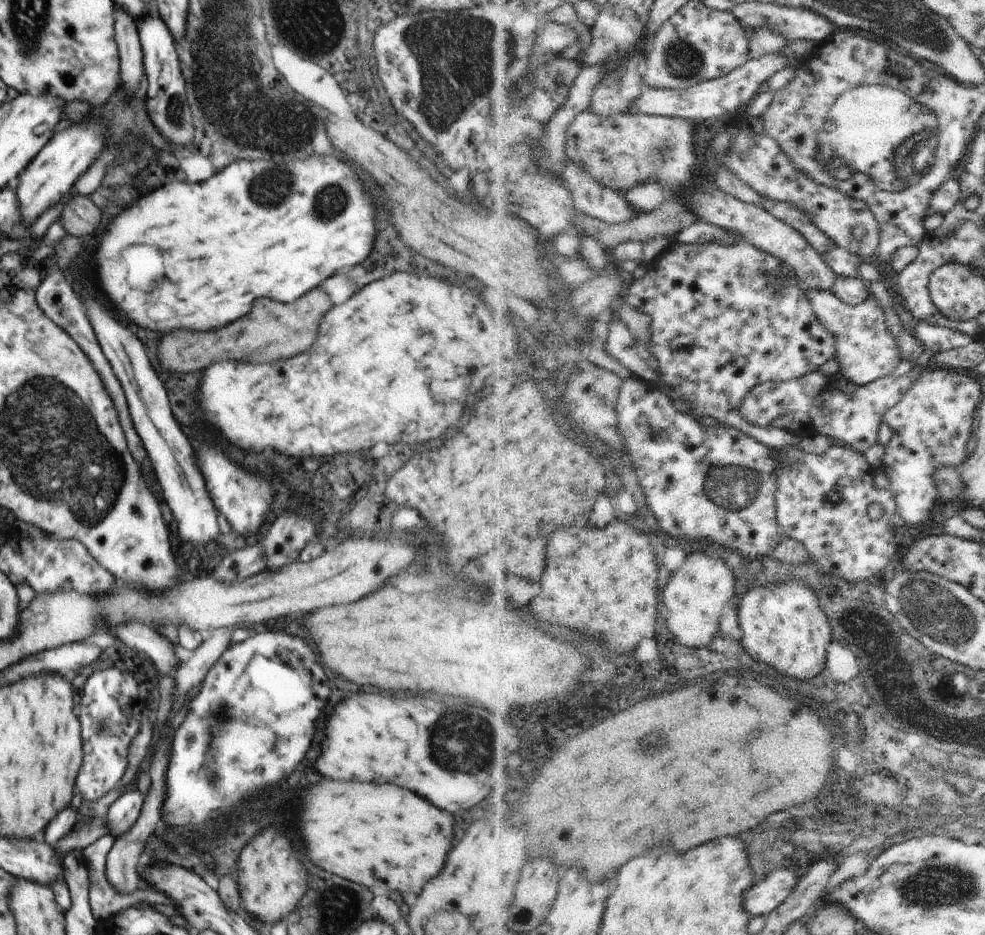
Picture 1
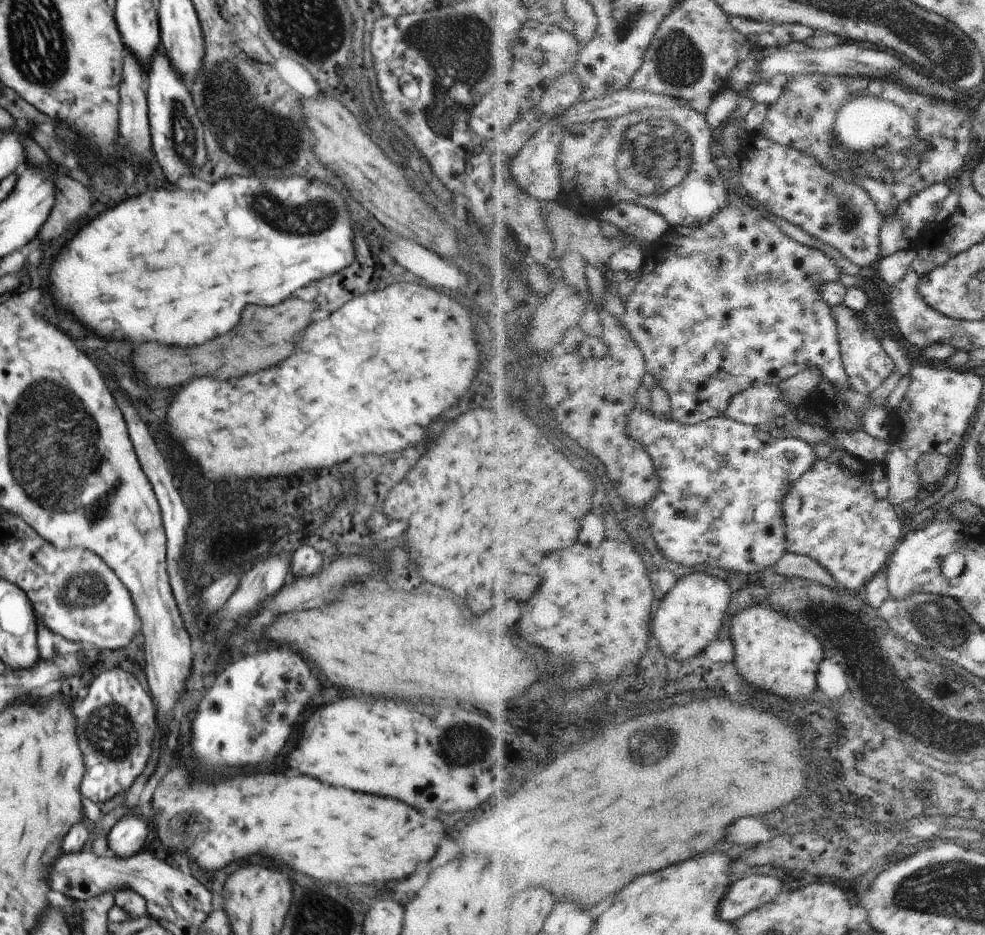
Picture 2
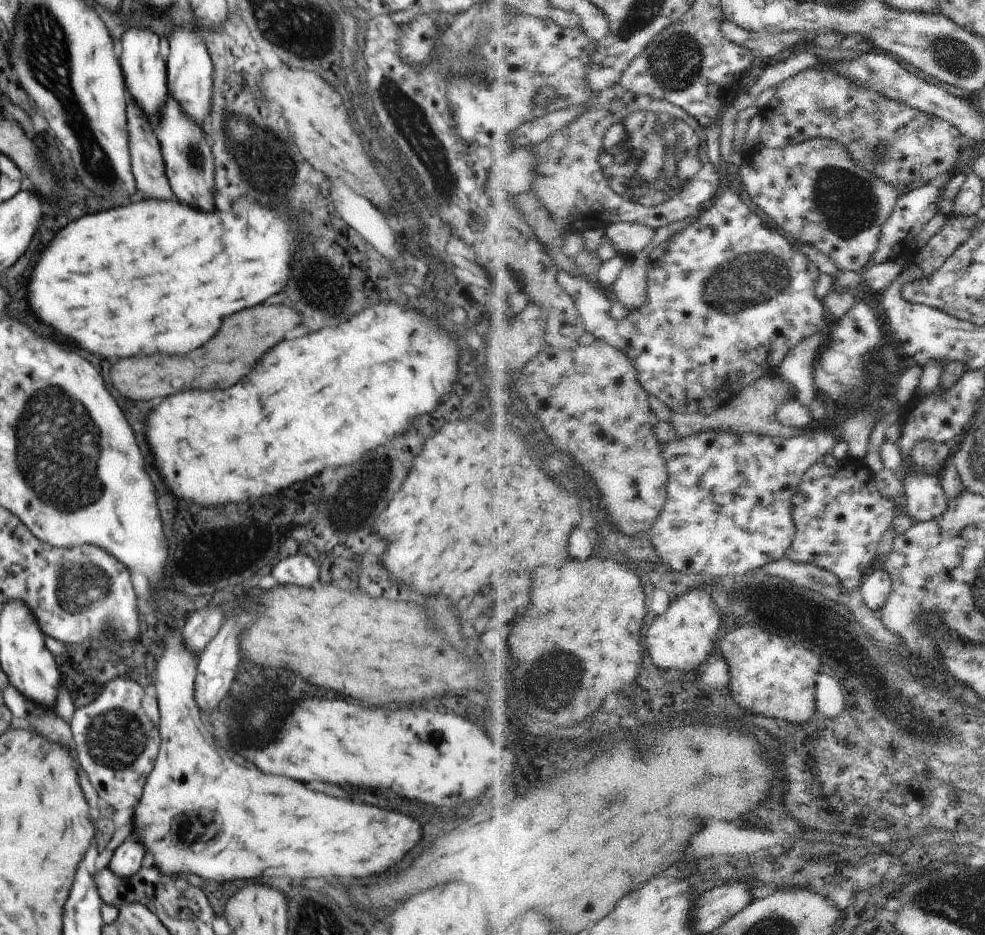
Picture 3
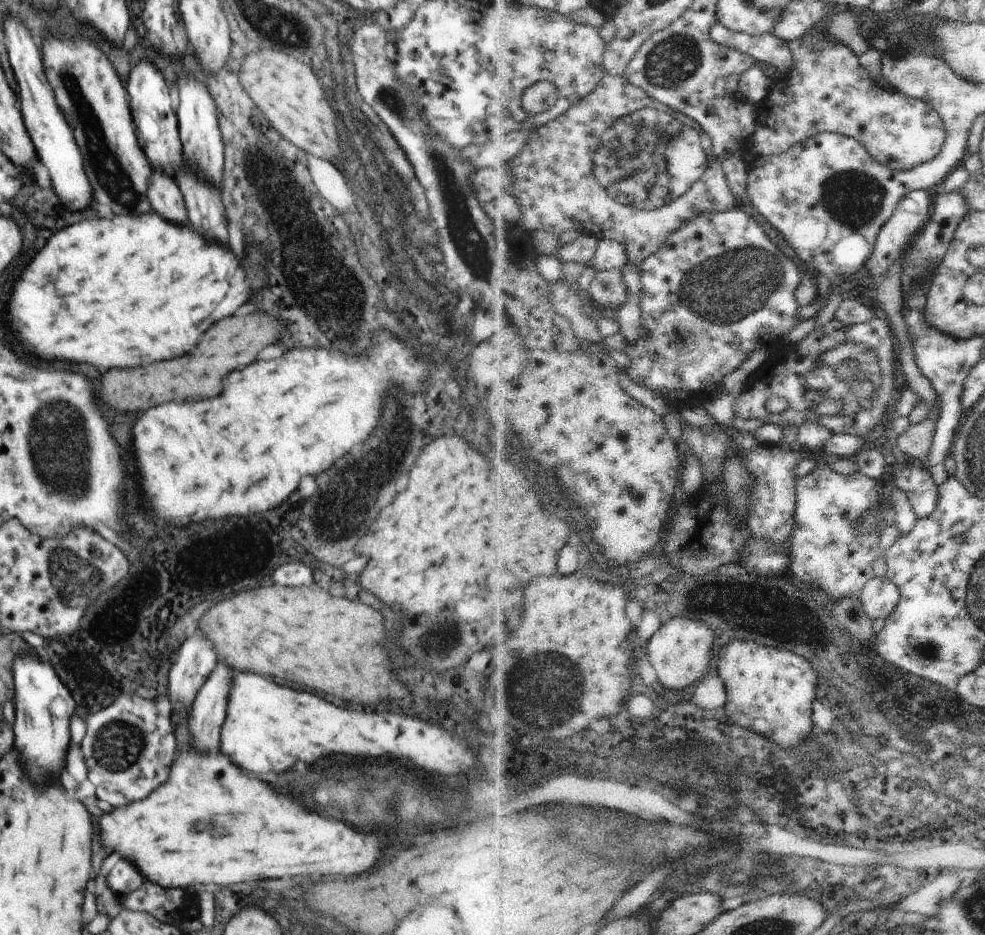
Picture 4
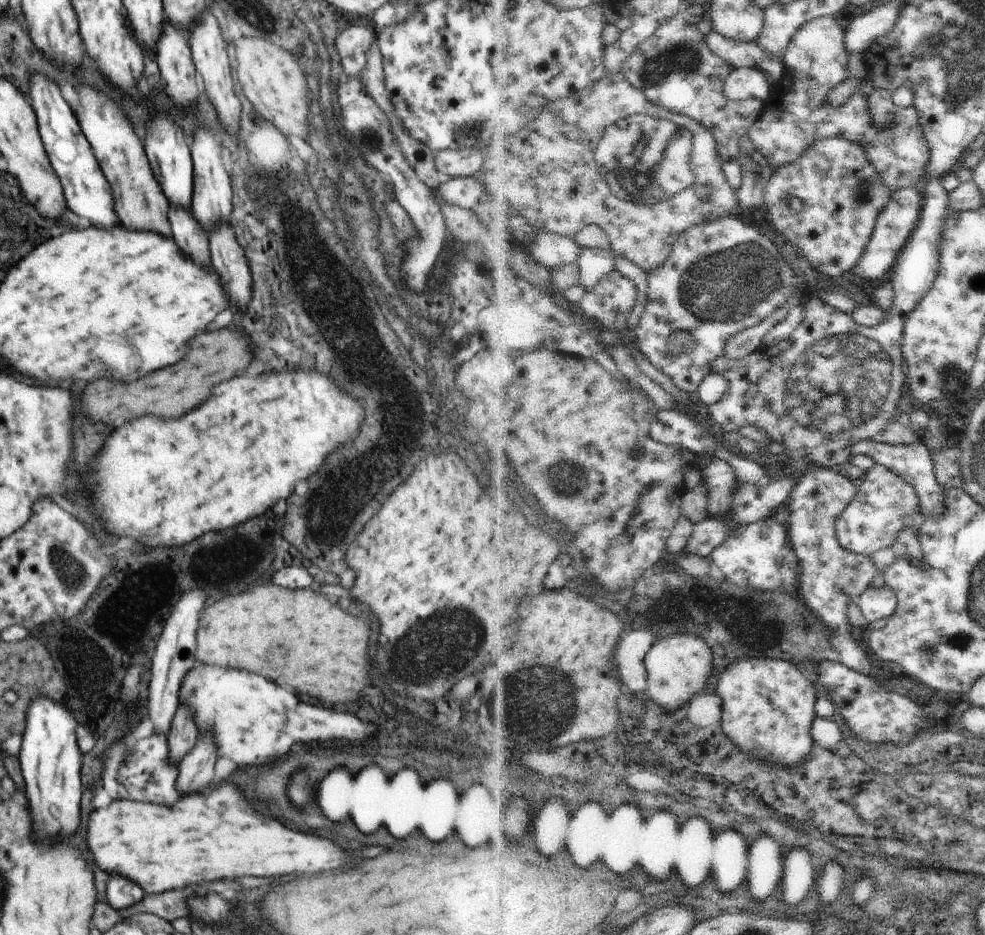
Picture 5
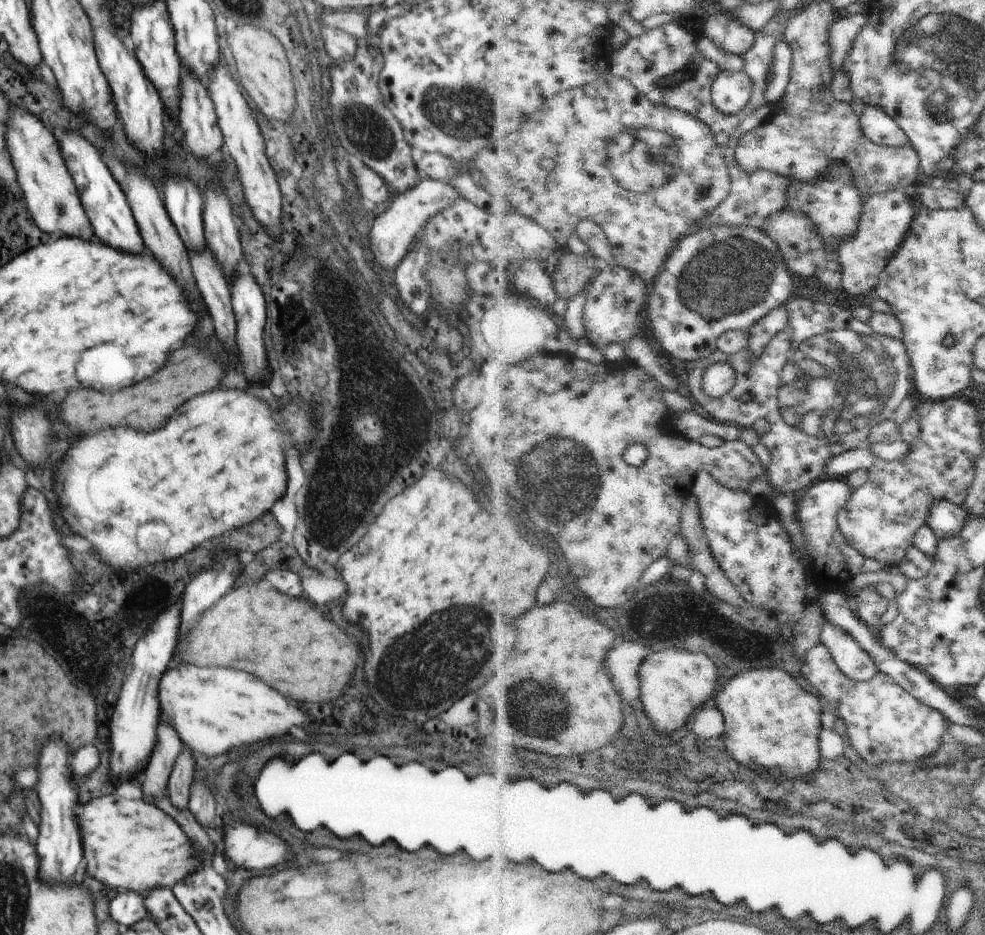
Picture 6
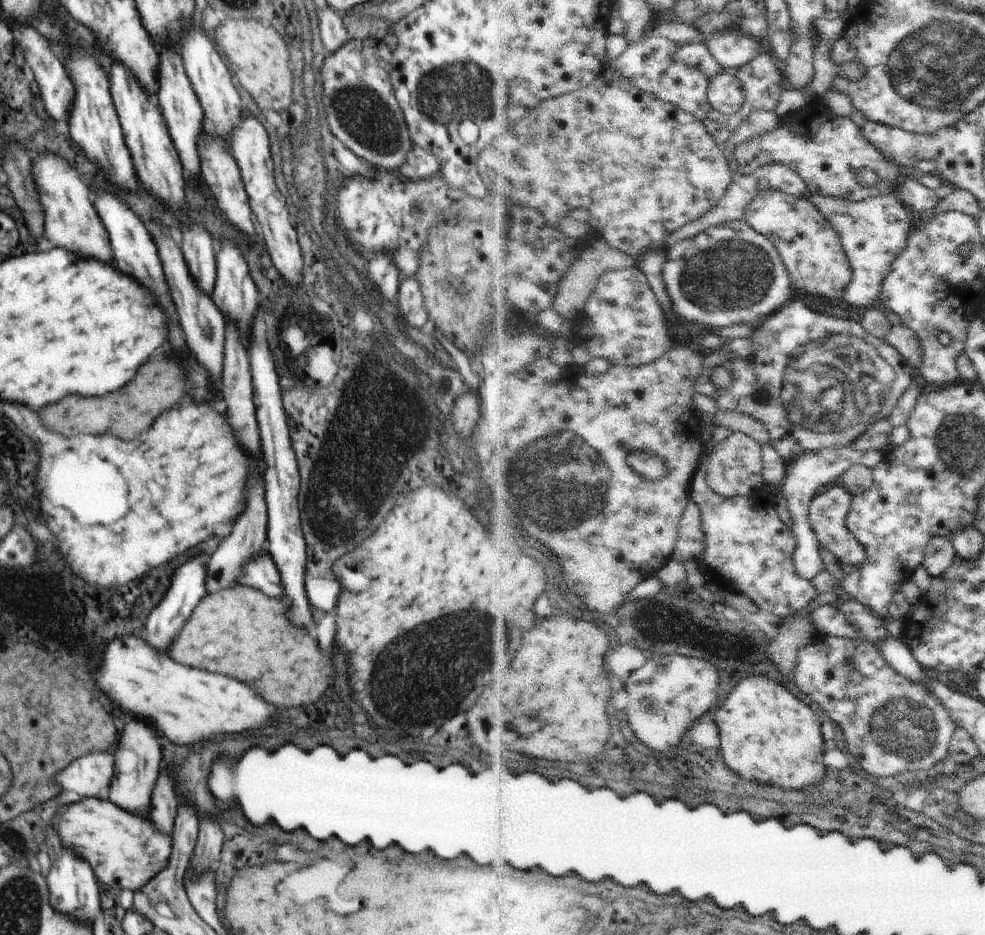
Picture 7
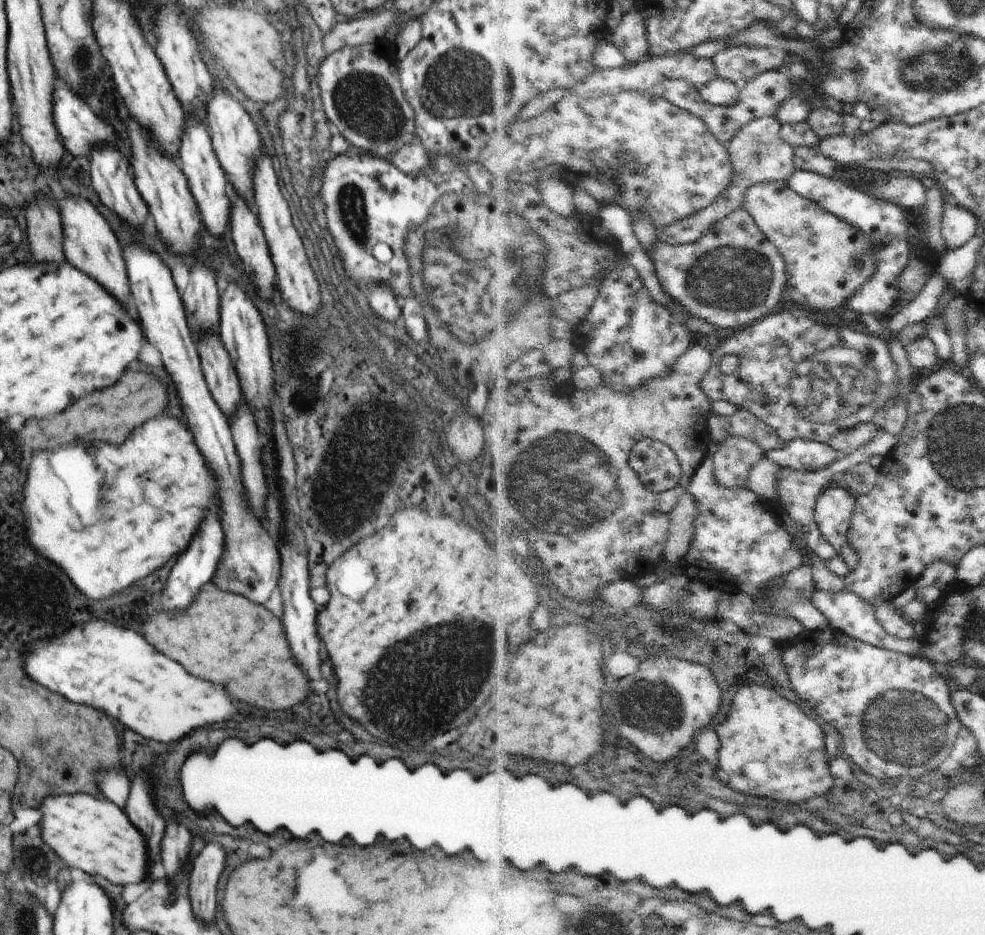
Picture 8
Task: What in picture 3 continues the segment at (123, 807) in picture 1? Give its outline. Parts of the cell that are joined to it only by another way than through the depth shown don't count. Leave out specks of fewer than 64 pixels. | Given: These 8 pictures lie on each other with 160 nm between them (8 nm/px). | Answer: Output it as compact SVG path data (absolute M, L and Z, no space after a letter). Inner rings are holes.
M132 835L114 850L109 868L119 878L129 878L142 868L145 852L142 842Z

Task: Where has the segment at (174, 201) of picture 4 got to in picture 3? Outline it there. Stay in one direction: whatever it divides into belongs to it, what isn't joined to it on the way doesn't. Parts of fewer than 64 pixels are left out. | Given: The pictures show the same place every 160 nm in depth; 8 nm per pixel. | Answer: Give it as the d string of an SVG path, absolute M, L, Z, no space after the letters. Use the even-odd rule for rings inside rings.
M132 98L127 104L127 129L129 134L129 151L132 160L132 172L135 178L137 190L140 190L146 198L154 200L172 200L175 194L170 190L170 183L167 179L165 162L161 153L161 146L157 136L154 136L150 122L146 116L136 108Z

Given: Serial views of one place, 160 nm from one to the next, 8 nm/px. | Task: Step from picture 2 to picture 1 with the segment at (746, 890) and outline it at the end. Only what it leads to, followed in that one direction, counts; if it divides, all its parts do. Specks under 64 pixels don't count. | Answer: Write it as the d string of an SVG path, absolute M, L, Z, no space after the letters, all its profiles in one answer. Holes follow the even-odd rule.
M791 869L762 878L746 895L746 908L753 916L770 916L797 890L801 878Z

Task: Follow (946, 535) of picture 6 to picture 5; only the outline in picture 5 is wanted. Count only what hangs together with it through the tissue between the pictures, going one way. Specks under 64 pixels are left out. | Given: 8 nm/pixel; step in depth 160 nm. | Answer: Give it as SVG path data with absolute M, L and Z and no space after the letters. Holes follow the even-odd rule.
M874 439L860 441L854 445L854 456L859 454L867 454L877 460L878 463L888 466L897 473L901 473L906 477L906 480L912 483L920 493L921 506L923 514L928 519L938 519L941 517L947 507L947 498L945 495L945 488L938 484L938 477L935 468L935 460L933 452L920 440L914 444L907 445L893 445L890 443L876 442Z

